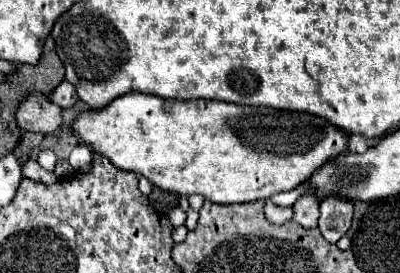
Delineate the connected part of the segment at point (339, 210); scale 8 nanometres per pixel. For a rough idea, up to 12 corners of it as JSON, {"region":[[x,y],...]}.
{"region":[[338,194],[320,204],[322,236],[336,244],[348,232],[352,200]]}

